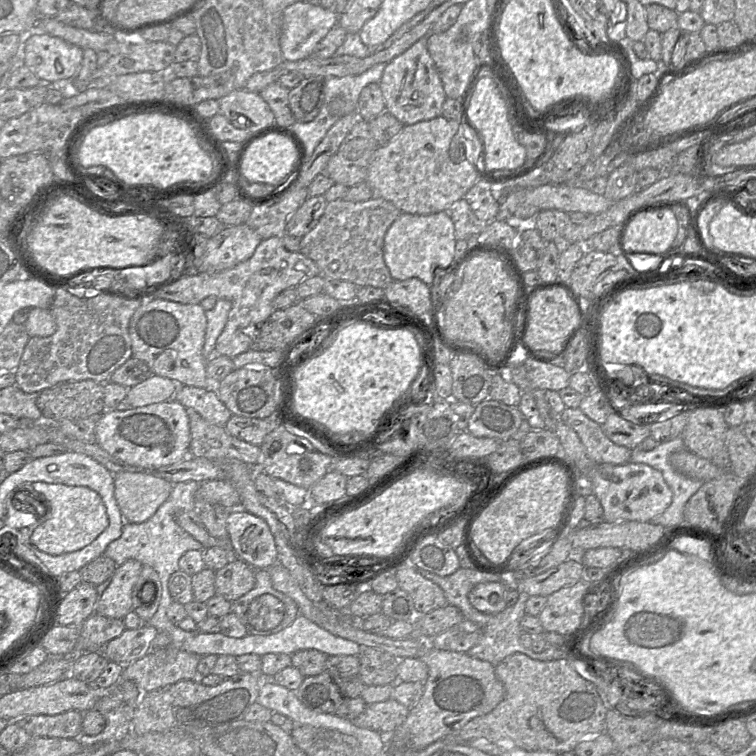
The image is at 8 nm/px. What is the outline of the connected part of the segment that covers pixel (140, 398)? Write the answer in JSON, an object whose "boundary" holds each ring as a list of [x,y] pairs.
{"boundary":[[[159,375],[129,388],[126,402],[133,408],[143,407],[168,400],[175,391],[174,381]]]}

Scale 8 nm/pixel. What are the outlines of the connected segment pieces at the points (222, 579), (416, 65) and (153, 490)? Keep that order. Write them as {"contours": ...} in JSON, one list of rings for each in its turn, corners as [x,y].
{"contours":[[[[232,558],[223,568],[215,572],[216,594],[229,602],[233,602],[248,593],[255,584],[255,569],[238,558]]],[[[425,39],[418,40],[404,53],[388,62],[379,85],[385,100],[386,111],[404,125],[412,125],[440,116],[447,98]]],[[[121,472],[114,475],[115,499],[125,522],[142,523],[150,519],[169,497],[173,485],[149,473]]]]}

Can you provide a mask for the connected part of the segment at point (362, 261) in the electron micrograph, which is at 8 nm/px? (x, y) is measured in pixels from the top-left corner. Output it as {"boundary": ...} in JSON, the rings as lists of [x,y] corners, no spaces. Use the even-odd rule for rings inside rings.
{"boundary":[[[373,197],[362,202],[337,199],[328,202],[317,225],[301,238],[300,252],[313,260],[325,278],[351,282],[358,287],[385,289],[393,279],[384,262],[384,237],[402,212],[390,201]]]}

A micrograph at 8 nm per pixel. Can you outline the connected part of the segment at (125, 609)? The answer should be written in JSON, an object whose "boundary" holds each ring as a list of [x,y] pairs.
{"boundary":[[[128,560],[117,566],[109,586],[98,598],[95,613],[123,619],[132,611],[132,591],[139,579],[143,565],[137,560]]]}

